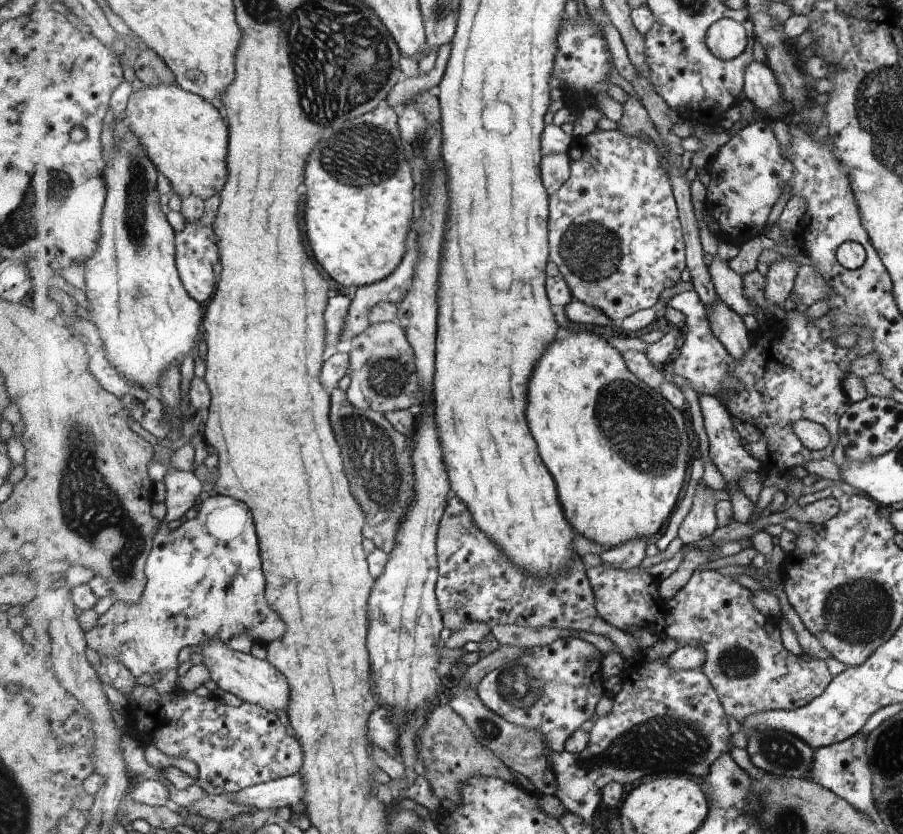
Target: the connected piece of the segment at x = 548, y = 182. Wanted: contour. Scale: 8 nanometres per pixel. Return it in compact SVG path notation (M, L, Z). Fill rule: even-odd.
M567 151L545 154L542 179L550 195L554 195L572 177L572 159Z

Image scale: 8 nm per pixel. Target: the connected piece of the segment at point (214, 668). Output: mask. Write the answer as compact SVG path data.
M217 638L205 642L200 648L202 650L203 663L209 668L212 680L222 690L239 696L244 702L263 706L263 708L269 710L271 713L287 711L287 708L289 708L289 700L291 700L291 687L289 686L287 678L285 678L285 674L283 674L281 670L278 670L268 659L259 660L259 658L255 658L253 654L234 650L231 648L230 642L217 640Z

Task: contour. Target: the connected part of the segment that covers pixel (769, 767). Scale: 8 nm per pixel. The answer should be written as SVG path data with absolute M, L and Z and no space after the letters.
M779 730L755 732L745 750L755 767L777 777L808 779L815 759L815 750L799 736Z

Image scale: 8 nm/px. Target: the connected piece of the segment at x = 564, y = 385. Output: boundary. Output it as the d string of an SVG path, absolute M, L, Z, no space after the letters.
M585 331L571 333L571 336L563 340L556 340L545 354L541 356L541 366L537 366L537 374L533 374L529 388L529 428L533 430L533 436L537 438L537 444L541 446L541 458L545 458L545 464L549 470L553 470L553 476L557 478L559 486L559 498L564 506L565 516L577 534L581 534L591 542L597 543L605 550L609 550L626 542L641 539L648 543L655 539L655 534L663 528L663 522L669 521L675 510L687 478L687 466L689 466L689 438L687 438L687 426L685 418L660 389L649 386L627 366L624 355L599 339L595 334Z

